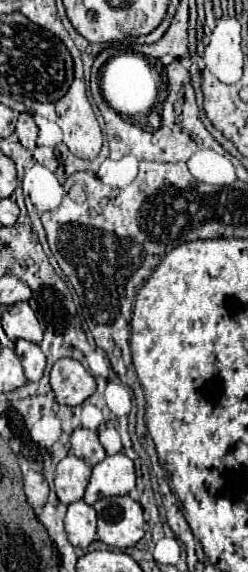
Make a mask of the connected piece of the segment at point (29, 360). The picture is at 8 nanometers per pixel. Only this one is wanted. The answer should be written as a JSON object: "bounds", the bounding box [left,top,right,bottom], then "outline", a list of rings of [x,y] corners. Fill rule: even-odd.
{"bounds":[16,339,46,381],"outline":[[[18,339],[16,341],[16,355],[24,365],[26,379],[28,381],[40,381],[40,377],[44,373],[44,367],[46,367],[46,357],[44,357],[40,345],[32,343],[32,341]]]}

